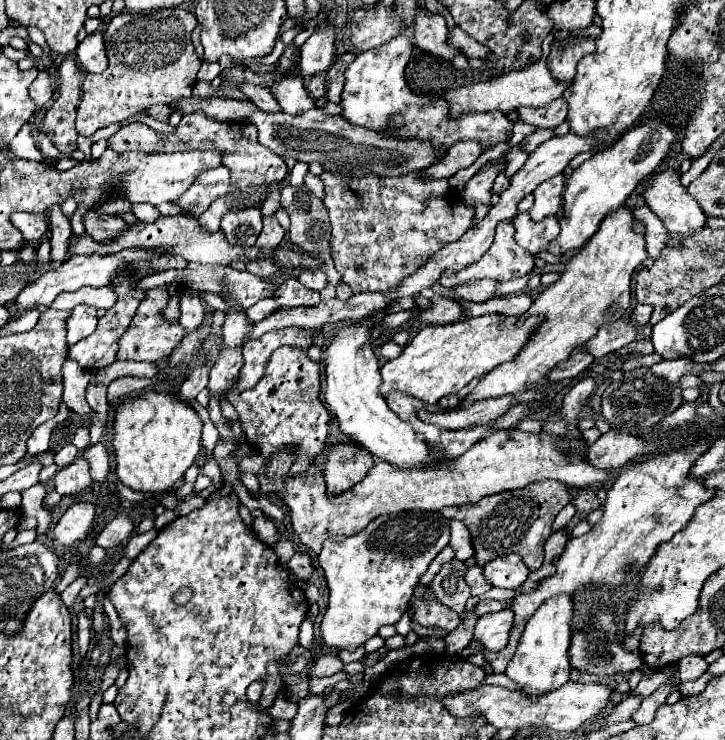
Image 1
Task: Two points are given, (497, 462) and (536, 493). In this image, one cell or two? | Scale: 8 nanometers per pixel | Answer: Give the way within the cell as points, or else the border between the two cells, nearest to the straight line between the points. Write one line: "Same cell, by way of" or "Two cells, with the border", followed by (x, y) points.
Two cells, with the border (440, 511), (445, 507), (475, 504), (486, 496), (525, 488), (528, 484), (536, 482), (558, 481), (566, 485)

